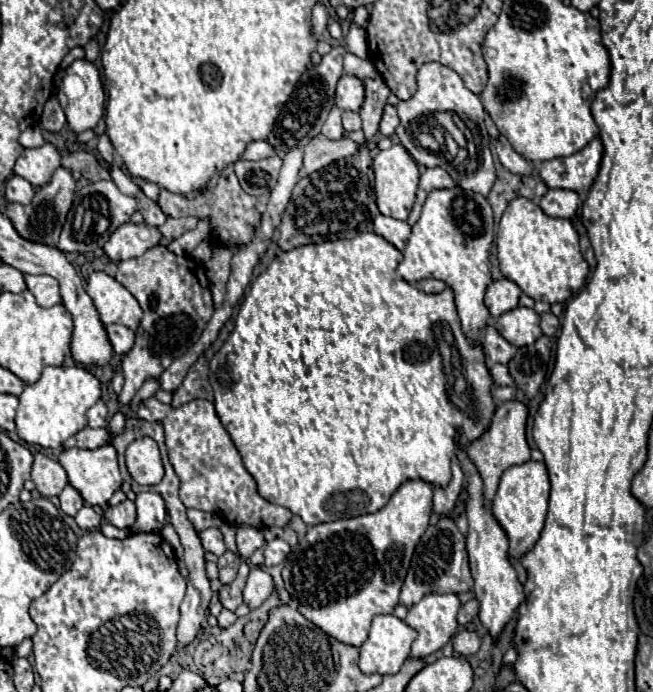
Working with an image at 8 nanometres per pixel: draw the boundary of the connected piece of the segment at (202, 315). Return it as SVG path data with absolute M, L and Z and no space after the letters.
M162 244L146 250L138 258L120 262L114 278L140 302L144 310L144 318L136 330L136 342L124 354L122 362L126 382L120 392L120 404L130 404L132 396L148 378L158 378L160 372L172 364L172 360L196 344L214 314L214 302L204 270L194 264L194 260L180 264L176 254Z

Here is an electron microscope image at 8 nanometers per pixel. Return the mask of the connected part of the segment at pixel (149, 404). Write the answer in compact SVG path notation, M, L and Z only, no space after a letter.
M150 396L136 408L134 414L150 422L162 422L168 458L176 476L180 478L180 500L186 508L212 512L234 526L286 526L286 522L292 518L288 508L274 506L258 494L256 482L246 470L242 456L222 426L212 402L192 400L174 410L168 404L158 402L156 396Z

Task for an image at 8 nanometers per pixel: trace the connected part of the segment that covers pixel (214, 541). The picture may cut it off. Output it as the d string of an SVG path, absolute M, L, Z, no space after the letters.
M208 528L200 532L200 540L206 552L214 552L216 556L222 556L226 552L224 540L222 540L222 532L218 528Z

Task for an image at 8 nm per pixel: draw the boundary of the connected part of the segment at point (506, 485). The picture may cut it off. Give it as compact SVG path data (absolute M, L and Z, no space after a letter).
M526 462L520 466L510 466L502 474L498 492L492 500L492 516L498 520L498 524L508 536L508 556L512 562L522 558L540 538L548 508L548 494L550 494L550 480L546 466L542 462Z

